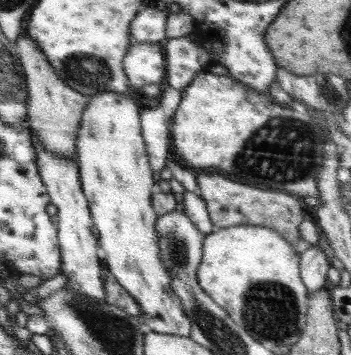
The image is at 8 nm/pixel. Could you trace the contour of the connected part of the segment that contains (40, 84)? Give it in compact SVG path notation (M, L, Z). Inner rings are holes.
M26 30L17 41L17 46L22 55L26 78L31 84L31 95L27 105L28 126L39 139L42 139L42 143L46 144L49 151L78 160L80 158L78 146L80 129L83 114L90 104L90 96L79 94L75 88L67 84L61 72L57 71L54 64L50 62L50 56L38 44L38 40L26 33Z

